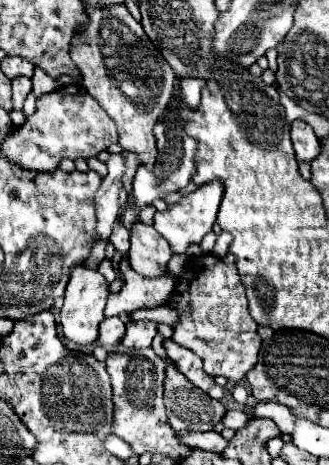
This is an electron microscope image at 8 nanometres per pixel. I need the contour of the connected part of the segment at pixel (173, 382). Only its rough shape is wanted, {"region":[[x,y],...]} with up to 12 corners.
{"region":[[166,366],[164,402],[174,432],[208,432],[224,406]]}

